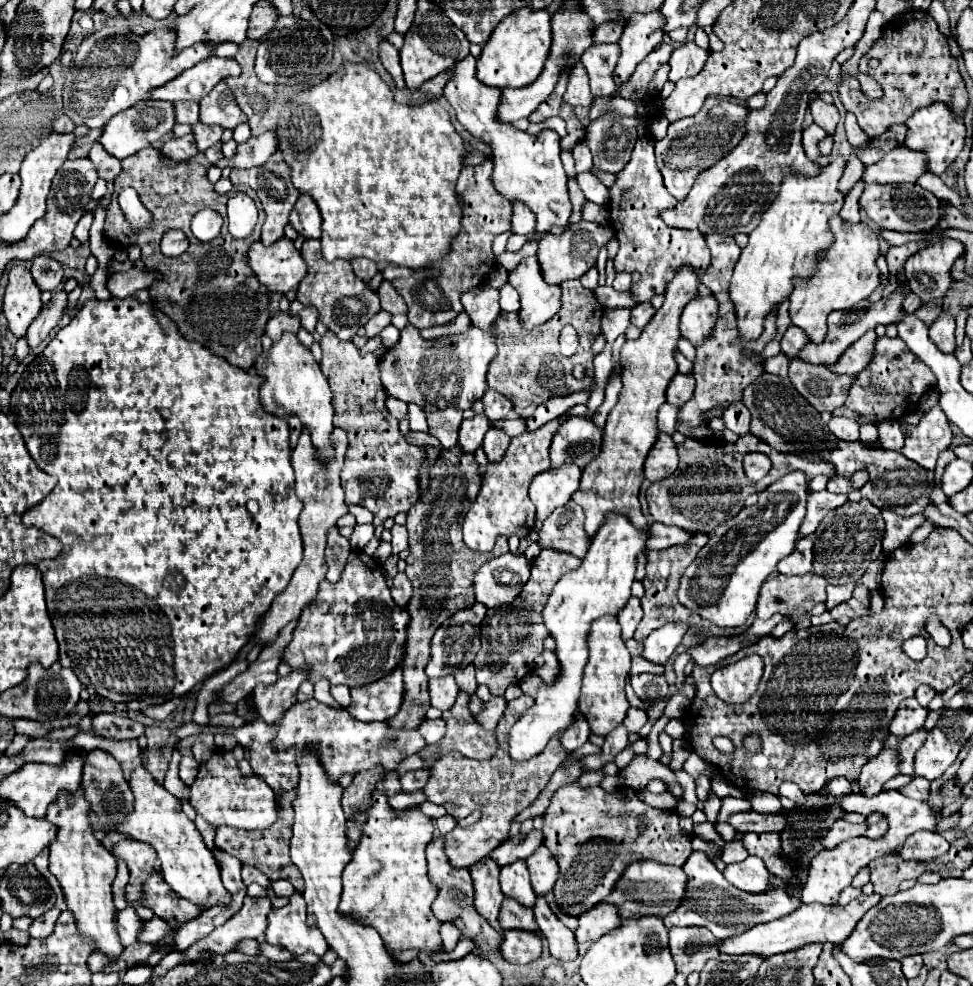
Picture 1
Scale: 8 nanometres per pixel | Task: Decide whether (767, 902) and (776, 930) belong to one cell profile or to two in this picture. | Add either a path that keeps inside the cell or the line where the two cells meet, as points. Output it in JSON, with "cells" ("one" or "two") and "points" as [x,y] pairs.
{"cells":"two","points":[[717,940],[735,937],[756,925],[788,916],[803,904]]}

